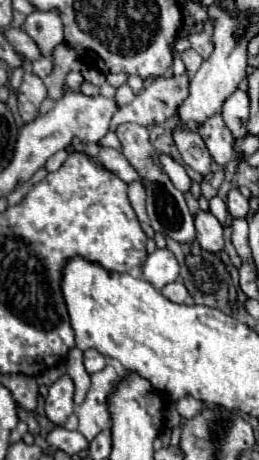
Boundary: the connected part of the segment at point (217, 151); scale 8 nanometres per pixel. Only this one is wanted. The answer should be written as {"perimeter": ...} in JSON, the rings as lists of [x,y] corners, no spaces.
{"perimeter":[[[214,115],[206,123],[202,123],[198,127],[198,133],[204,139],[214,163],[224,167],[228,161],[234,159],[234,149],[232,149],[234,147],[234,137],[228,131],[228,127],[224,125],[220,115]]]}

